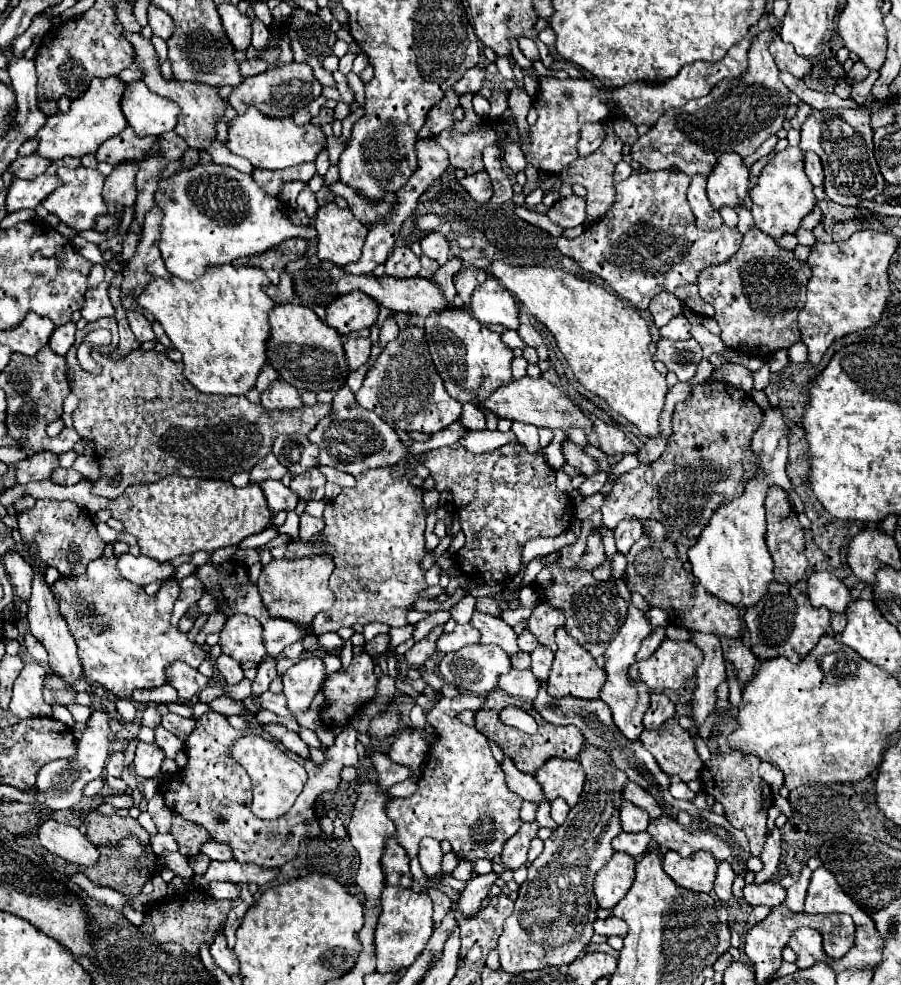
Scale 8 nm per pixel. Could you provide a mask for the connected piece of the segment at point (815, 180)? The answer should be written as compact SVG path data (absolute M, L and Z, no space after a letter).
M811 151L805 153L805 173L809 175L809 179L811 179L813 185L823 185L821 159L819 159L815 153L811 153Z

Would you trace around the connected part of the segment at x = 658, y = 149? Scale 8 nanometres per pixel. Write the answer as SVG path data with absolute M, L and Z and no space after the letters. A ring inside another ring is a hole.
M765 29L751 39L747 71L737 79L723 79L709 95L689 101L685 107L669 109L657 125L633 143L631 159L649 171L677 167L687 175L709 175L721 153L751 155L757 147L775 135L785 121L789 107L789 89L779 79L779 69L769 53L775 29Z

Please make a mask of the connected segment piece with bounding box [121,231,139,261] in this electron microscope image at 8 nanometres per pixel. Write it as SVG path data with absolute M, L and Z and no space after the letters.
M131 231L127 233L127 241L125 241L125 245L123 245L123 251L121 251L121 259L123 261L129 261L133 255L135 255L135 249L137 249L137 235L133 235Z

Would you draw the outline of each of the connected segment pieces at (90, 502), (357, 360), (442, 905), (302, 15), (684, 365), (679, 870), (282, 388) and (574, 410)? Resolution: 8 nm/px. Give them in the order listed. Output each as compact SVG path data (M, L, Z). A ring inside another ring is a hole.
M169 475L149 485L131 485L117 499L103 499L91 493L91 483L87 479L71 487L55 485L53 481L33 481L23 485L23 495L57 501L69 499L89 513L105 507L123 523L125 531L137 539L141 555L149 555L157 561L169 561L183 553L193 555L197 551L217 551L221 547L237 545L245 537L261 533L271 521L271 511L257 483L249 483L239 489L229 481Z
M349 337L345 341L345 355L347 355L347 363L349 369L355 371L359 369L367 359L369 359L369 349L371 349L371 339L363 339L363 337Z
M427 889L427 895L431 897L433 901L433 909L435 909L435 925L439 925L439 919L449 911L449 905L451 905L451 899L439 891L439 889Z
M295 9L291 15L291 29L291 47L295 51L295 61L307 63L323 87L335 87L333 73L323 69L323 59L331 55L337 41L337 35L331 31L331 27L323 23L319 15Z
M661 339L657 343L655 357L665 363L669 371L673 371L679 381L689 381L695 377L697 365L703 359L701 345L695 339L689 339L685 343L675 343L669 339Z
M667 851L663 855L663 869L681 887L711 893L717 873L717 861L707 851L699 851L687 859L677 855L675 851Z
M275 381L269 385L267 391L263 391L261 403L269 411L283 411L283 409L291 411L291 409L303 407L301 393L293 385L283 383L283 381Z
M523 377L519 381L511 381L509 385L503 385L497 391L493 391L491 397L483 401L483 405L487 409L491 409L497 417L503 417L503 419L507 417L511 421L531 423L535 427L563 429L563 431L567 431L571 427L579 427L579 429L591 429L593 427L593 421L577 405L573 405L573 401L567 395L543 377L539 377L539 379Z

